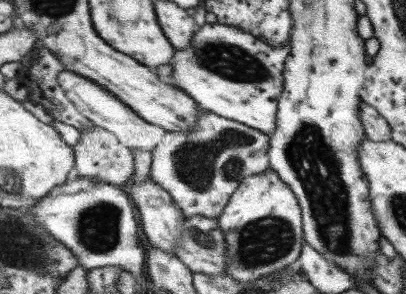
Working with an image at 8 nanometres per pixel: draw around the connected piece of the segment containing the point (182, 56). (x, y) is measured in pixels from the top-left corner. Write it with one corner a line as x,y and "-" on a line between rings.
205,23
193,35
190,47
176,49
171,64
174,85
190,94
201,108
270,135
278,128
278,102
286,86
284,73
291,49
291,42
278,47
238,26

